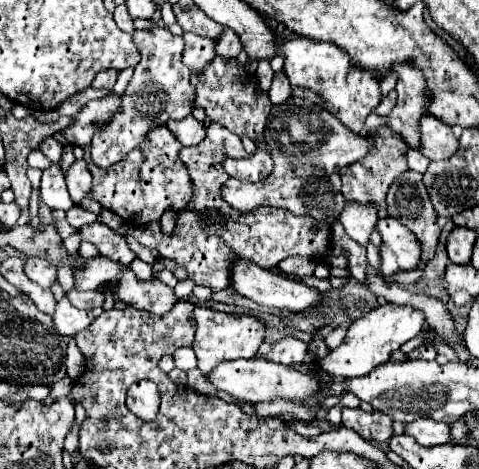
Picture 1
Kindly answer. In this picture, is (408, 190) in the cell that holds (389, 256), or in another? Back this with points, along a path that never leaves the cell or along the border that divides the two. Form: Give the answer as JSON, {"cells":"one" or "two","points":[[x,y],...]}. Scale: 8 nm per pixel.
{"cells":"two","points":[[389,215],[399,220],[408,230],[411,230],[411,233],[415,234],[421,249],[421,261]]}

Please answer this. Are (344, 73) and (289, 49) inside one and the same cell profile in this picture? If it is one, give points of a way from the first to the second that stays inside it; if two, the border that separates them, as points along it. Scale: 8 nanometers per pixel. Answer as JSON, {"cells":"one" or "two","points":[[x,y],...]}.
{"cells":"one","points":[[318,60]]}

